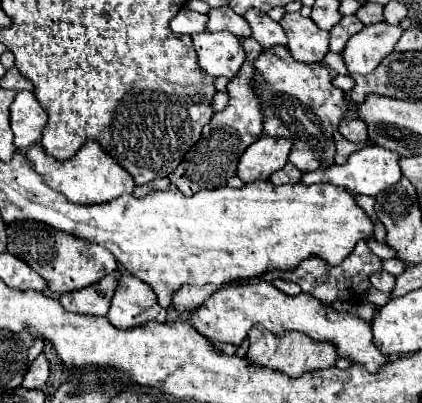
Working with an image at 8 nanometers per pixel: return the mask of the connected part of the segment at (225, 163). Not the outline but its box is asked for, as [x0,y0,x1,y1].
[170,38,264,196]

